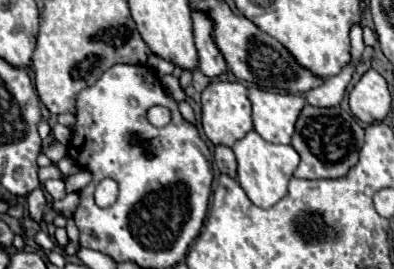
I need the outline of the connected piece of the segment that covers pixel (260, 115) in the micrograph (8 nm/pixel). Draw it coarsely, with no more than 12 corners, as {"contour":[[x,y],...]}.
{"contour":[[249,88],[253,128],[271,144],[289,144],[301,94]]}

